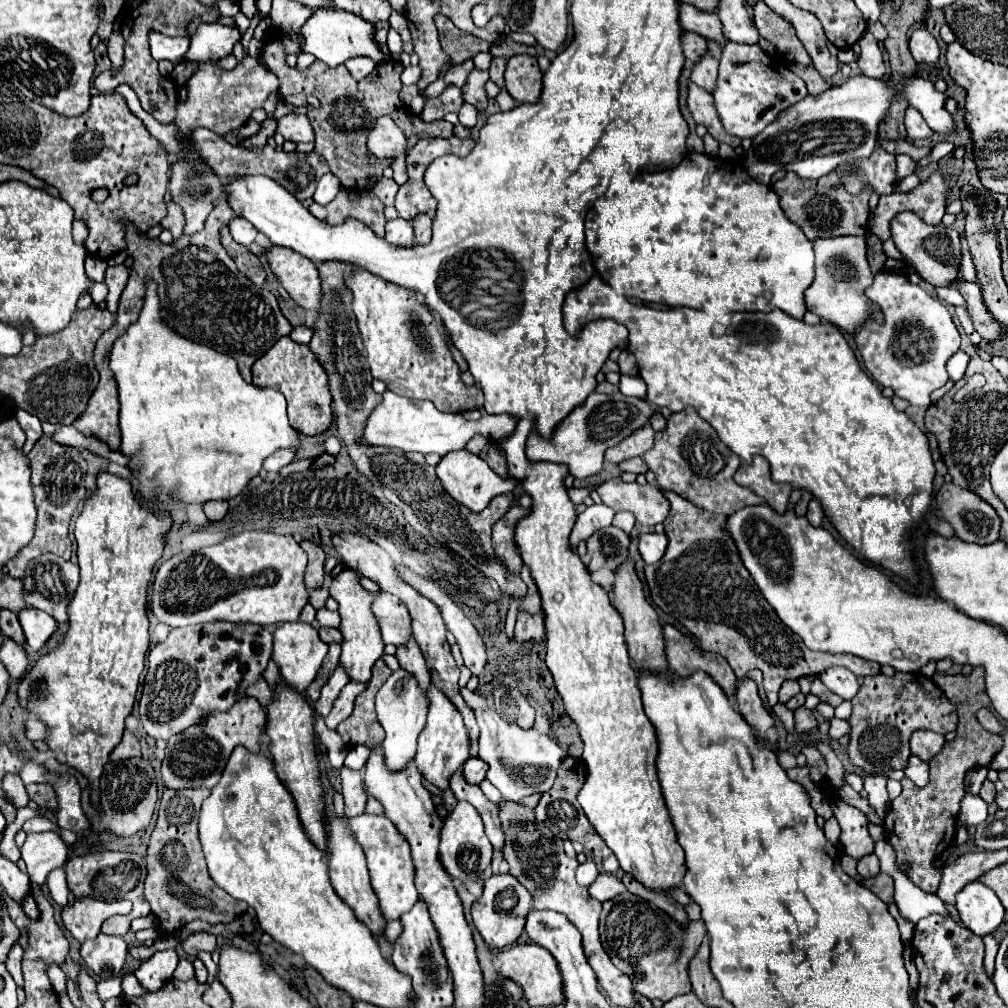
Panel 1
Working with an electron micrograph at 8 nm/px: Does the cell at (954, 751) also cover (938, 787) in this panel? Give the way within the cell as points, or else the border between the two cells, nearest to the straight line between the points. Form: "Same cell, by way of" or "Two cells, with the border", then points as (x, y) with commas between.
Same cell, by way of (950, 771)

